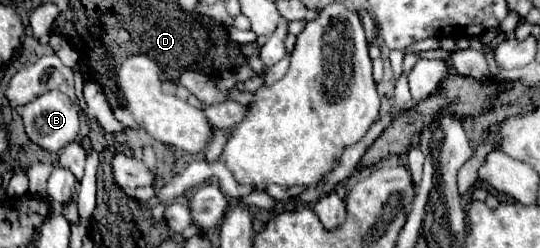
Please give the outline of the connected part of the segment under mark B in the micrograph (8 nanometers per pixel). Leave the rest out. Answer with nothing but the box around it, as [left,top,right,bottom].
[23,91,79,151]

